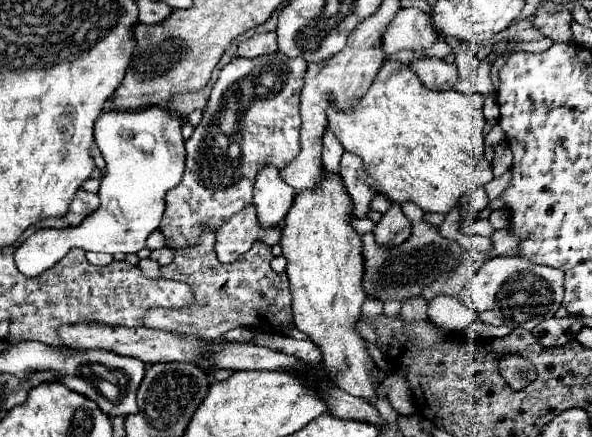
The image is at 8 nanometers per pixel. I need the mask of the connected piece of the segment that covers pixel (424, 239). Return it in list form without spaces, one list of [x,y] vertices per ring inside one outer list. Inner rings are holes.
[[[415,207],[415,213],[411,213],[413,221],[413,233],[407,241],[401,245],[387,245],[377,247],[373,233],[363,235],[363,257],[365,257],[365,273],[363,273],[363,291],[369,297],[389,301],[389,299],[411,299],[419,297],[421,291],[439,279],[441,273],[453,271],[459,265],[461,255],[467,251],[461,243],[453,239],[445,239],[439,235],[439,231],[433,225],[427,225],[421,217],[423,211]]]

